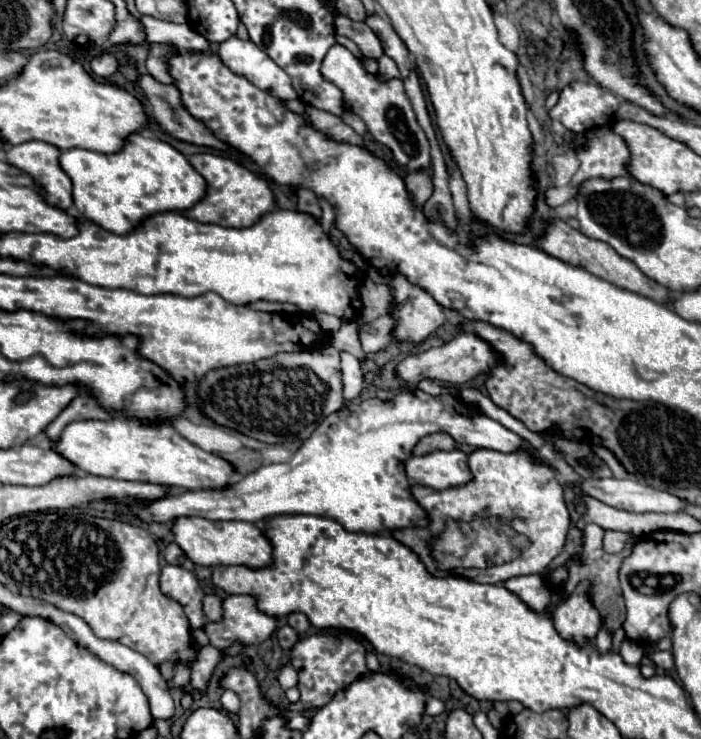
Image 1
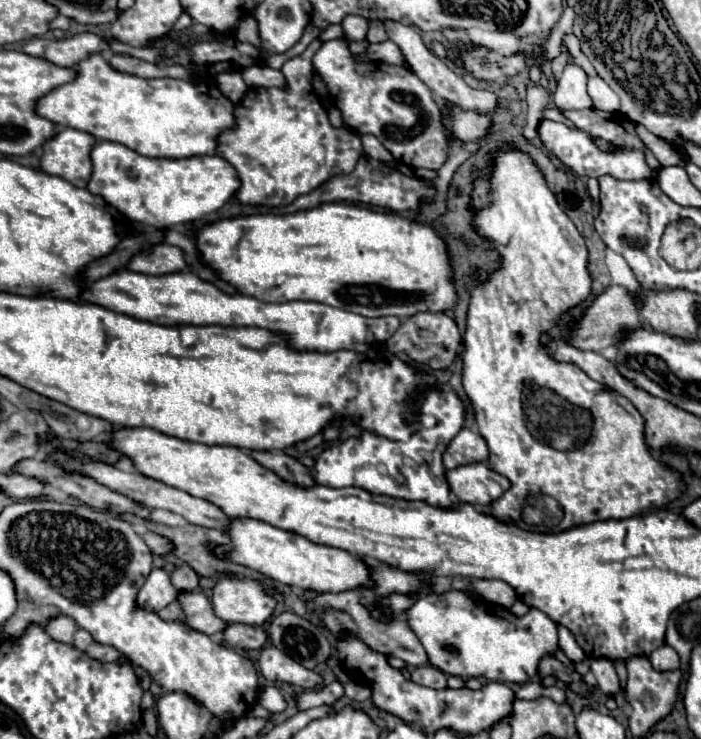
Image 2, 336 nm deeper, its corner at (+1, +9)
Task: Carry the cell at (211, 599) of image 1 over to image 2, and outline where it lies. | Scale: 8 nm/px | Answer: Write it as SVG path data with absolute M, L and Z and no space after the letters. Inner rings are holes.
M174 600L174 602L168 604L166 608L162 608L158 614L164 616L164 620L180 620L180 622L186 620L186 614L184 614L184 610L182 610L182 606L180 606L178 600Z

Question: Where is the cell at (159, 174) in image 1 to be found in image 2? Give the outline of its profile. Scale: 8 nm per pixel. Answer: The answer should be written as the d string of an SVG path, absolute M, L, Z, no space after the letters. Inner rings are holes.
M96 142L92 152L92 176L88 190L102 196L126 218L148 228L168 228L190 224L218 212L240 188L238 174L224 158L216 154L190 158L146 158L118 142Z

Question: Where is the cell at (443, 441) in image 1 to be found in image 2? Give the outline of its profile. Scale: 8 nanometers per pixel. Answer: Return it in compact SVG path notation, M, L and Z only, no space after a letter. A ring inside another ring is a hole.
M462 428L448 444L442 460L446 468L456 468L456 464L484 462L488 458L488 446L484 438L468 428Z

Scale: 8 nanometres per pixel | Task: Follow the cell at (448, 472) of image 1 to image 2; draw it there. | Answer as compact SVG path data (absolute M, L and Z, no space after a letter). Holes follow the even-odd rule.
M484 462L464 464L446 470L446 480L450 490L462 502L472 506L488 506L510 488L510 482L498 472L490 470Z

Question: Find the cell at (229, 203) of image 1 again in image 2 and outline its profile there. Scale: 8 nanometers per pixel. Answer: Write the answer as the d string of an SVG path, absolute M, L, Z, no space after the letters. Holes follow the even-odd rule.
M320 38L312 40L300 56L288 60L282 66L282 74L286 76L288 90L250 88L246 92L248 106L246 106L246 98L234 106L234 122L236 124L232 128L222 130L216 140L218 142L216 152L224 160L228 160L238 172L240 188L234 196L244 206L284 208L284 206L292 204L298 196L308 194L310 190L318 188L324 180L336 176L336 172L352 172L352 168L356 166L356 160L362 156L360 136L350 128L332 128L328 122L328 114L314 92L314 86L312 86L314 70L312 70L310 60L316 54L316 50L320 48L320 44L322 44Z

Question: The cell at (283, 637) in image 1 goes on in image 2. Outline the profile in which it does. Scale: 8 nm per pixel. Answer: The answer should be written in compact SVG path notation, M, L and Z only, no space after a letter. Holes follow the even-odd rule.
M228 624L224 630L224 638L232 648L244 648L254 650L262 648L268 642L268 634L262 626L250 626L250 624Z

